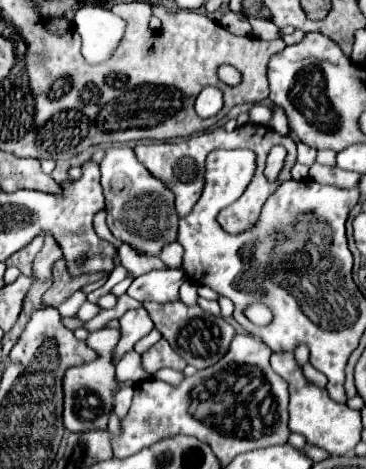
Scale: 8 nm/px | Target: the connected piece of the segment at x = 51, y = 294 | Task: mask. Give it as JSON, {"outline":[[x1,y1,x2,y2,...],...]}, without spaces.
{"outline":[[63,262,53,264,53,284,43,296,47,306,59,306,63,304,73,292,81,290,85,284,99,280,101,276,63,276]]}

